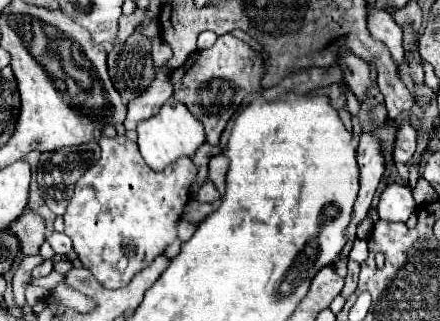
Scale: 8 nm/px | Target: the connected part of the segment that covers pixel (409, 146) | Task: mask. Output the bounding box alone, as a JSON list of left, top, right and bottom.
[393,122,417,164]

